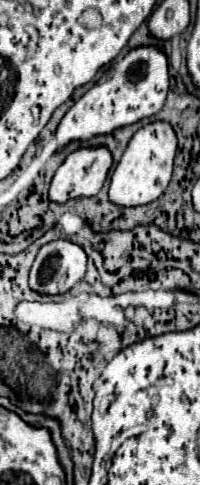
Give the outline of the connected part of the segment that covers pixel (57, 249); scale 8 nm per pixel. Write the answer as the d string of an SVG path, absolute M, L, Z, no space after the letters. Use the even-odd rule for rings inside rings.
M67 239L49 241L35 257L29 275L29 287L43 295L65 293L83 279L85 267L87 253L81 249L81 245Z

